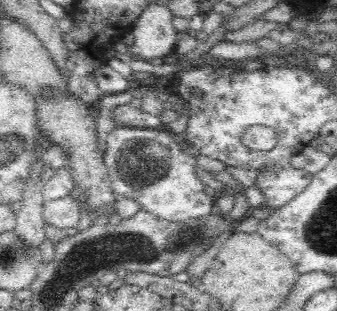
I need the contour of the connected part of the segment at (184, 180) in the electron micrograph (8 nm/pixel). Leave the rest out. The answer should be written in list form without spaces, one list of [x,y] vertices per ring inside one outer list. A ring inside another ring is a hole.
[[[115,127],[106,137],[106,144],[104,164],[108,168],[110,188],[116,192],[116,196],[138,201],[140,209],[171,222],[206,219],[215,211],[214,197],[204,192],[205,184],[196,177],[196,160],[184,151],[181,141],[170,132],[156,131],[155,128]]]

